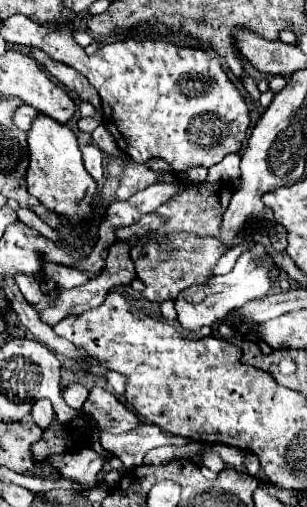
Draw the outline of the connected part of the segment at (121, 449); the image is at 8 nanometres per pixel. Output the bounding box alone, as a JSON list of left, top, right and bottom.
[99,424,188,470]

